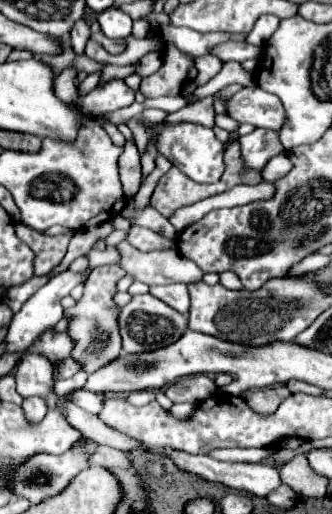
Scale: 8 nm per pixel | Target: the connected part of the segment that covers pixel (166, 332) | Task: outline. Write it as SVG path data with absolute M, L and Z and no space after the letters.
M134 295L132 301L122 307L120 311L120 335L122 335L122 347L130 355L146 353L146 351L156 351L158 347L166 347L176 343L184 331L188 329L188 317L172 309L170 305L162 303L154 295Z

